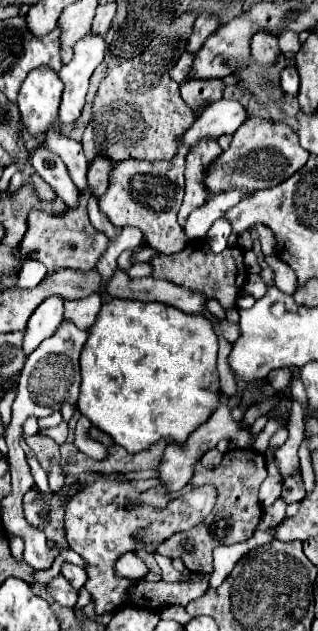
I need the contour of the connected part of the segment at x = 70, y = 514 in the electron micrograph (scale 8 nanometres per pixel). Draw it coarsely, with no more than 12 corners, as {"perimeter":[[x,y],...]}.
{"perimeter":[[155,479],[87,481],[65,507],[95,613],[185,607],[207,581],[115,575],[127,551],[155,551],[213,509],[211,485],[127,509]]}

